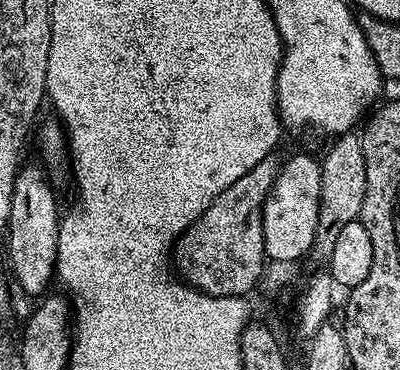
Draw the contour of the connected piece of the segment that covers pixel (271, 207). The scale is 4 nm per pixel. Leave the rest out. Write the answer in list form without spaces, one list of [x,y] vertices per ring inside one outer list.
[[[299,152],[291,161],[284,163],[279,169],[279,176],[267,201],[263,203],[263,251],[272,261],[297,262],[304,253],[311,249],[311,243],[315,240],[317,228],[317,214],[319,213],[319,199],[321,198],[321,164],[318,159]]]

